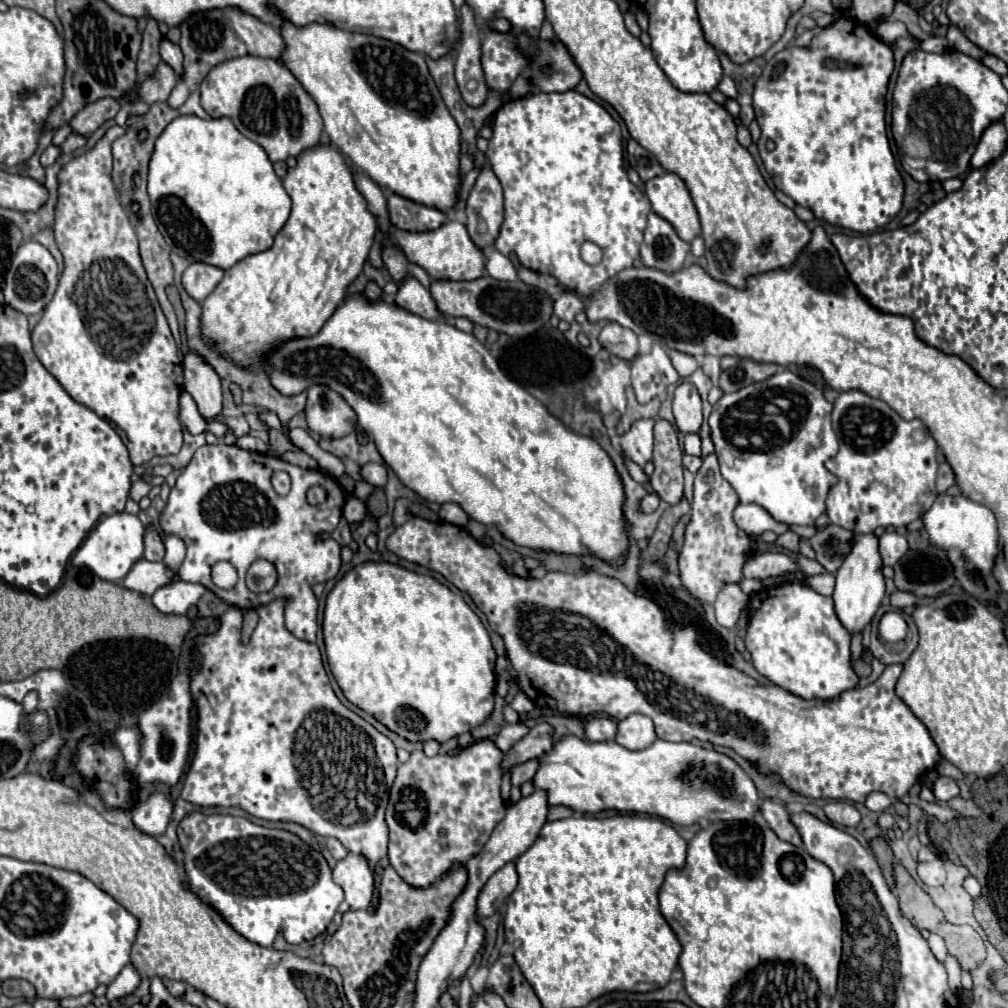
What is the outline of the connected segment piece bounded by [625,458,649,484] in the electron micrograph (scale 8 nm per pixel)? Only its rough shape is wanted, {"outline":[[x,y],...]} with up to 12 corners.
{"outline":[[627,460],[629,474],[635,482],[645,484],[649,482],[649,476],[645,474],[641,466]]}

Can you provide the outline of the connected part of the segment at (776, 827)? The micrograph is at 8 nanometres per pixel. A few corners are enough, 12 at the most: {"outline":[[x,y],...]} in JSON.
{"outline":[[761,802],[771,830],[793,846],[803,846],[785,804]]}

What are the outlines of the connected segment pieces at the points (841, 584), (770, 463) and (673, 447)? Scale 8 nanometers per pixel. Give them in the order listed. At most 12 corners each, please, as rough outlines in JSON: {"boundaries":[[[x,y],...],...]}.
{"boundaries":[[[855,534],[833,592],[851,634],[881,606],[879,538]],[[791,368],[723,394],[715,454],[739,502],[815,524],[833,404]],[[671,422],[653,436],[651,486],[667,504],[683,498],[683,450]]]}

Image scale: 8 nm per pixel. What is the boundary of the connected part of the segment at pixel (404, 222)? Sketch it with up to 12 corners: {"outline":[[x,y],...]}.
{"outline":[[389,196],[391,224],[411,232],[435,230],[445,212]]}

